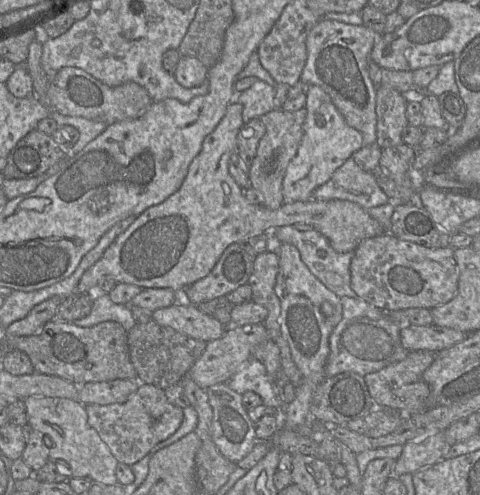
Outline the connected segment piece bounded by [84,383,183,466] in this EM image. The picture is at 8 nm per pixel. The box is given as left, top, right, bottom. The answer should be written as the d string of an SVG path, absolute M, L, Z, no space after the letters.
M145 383L125 402L106 405L84 404L84 407L88 423L98 432L113 456L118 462L129 466L143 458L154 445L174 434L183 420L183 409L168 401L164 389Z

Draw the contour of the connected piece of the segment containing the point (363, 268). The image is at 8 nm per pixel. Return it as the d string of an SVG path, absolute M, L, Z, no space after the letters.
M382 234L363 240L355 249L350 264L350 286L356 296L384 312L394 312L410 308L427 308L443 305L454 298L458 289L458 265L454 249L430 249L410 241L400 240L392 234Z

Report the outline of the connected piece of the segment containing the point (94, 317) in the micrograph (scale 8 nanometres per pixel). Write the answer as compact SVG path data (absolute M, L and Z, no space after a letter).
M108 293L94 294L91 312L88 316L74 320L77 326L91 327L104 321L116 321L128 332L136 324L128 305L113 302Z

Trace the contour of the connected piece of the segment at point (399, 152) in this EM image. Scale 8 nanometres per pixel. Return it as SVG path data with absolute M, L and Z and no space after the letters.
M405 143L382 149L379 164L372 171L379 187L394 207L413 204L422 207L421 189L426 185L424 173L413 168L416 148Z

